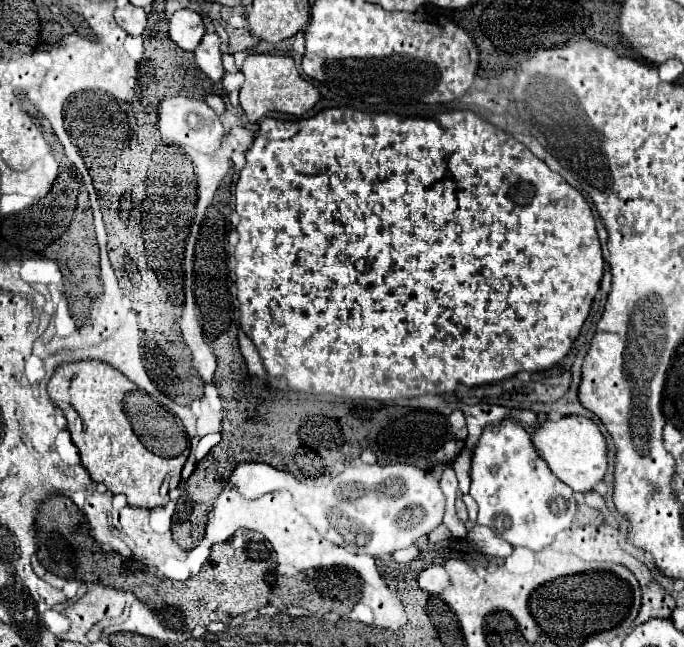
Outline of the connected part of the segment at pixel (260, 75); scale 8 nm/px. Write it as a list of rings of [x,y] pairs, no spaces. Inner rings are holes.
[[[251,54],[245,58],[241,72],[245,74],[245,82],[239,92],[239,102],[241,102],[241,108],[245,110],[245,116],[249,118],[249,122],[257,122],[265,114],[275,112],[275,110],[301,116],[319,102],[319,90],[311,82],[307,82],[299,76],[291,56]]]

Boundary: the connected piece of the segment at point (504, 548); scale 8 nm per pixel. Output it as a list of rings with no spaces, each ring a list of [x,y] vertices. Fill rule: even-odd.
[[[473,526],[469,530],[469,536],[467,536],[473,544],[475,550],[483,552],[483,554],[489,554],[489,556],[499,556],[499,558],[505,558],[513,552],[513,546],[509,542],[505,542],[503,538],[495,536],[495,532],[487,526]]]

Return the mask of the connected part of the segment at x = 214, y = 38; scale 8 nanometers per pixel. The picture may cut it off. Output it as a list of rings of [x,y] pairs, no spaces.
[[[205,32],[201,44],[195,50],[195,60],[197,60],[197,66],[211,80],[215,80],[215,82],[221,80],[223,66],[221,66],[221,40],[219,40],[219,34]]]

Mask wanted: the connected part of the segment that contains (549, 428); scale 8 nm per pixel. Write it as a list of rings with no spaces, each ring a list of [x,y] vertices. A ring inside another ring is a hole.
[[[565,416],[557,422],[547,420],[535,428],[531,436],[539,456],[547,462],[551,472],[575,492],[589,492],[597,482],[603,480],[609,466],[609,448],[605,436],[593,420],[583,416]]]

